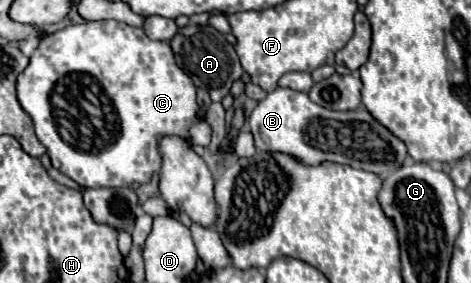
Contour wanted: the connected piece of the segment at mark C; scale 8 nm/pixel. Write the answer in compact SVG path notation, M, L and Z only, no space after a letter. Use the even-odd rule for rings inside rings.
M98 20L98 22L84 22L84 24L74 24L74 26L66 26L62 30L56 30L52 34L46 34L40 38L38 48L34 50L34 54L30 56L30 64L26 66L24 72L20 72L18 82L16 82L16 94L18 94L18 102L24 108L24 112L32 118L34 128L36 128L36 136L38 140L46 146L48 156L52 160L52 166L56 170L60 170L62 174L70 176L74 182L78 182L82 188L96 188L96 186L132 186L132 184L146 184L150 182L150 178L160 170L162 166L162 154L158 150L158 144L162 138L166 136L180 136L180 138L188 138L188 130L190 126L198 120L200 114L200 106L196 102L196 86L192 82L192 78L188 78L188 74L184 74L184 70L180 70L176 66L172 48L168 42L158 42L158 40L150 40L142 28L134 28L116 20Z

